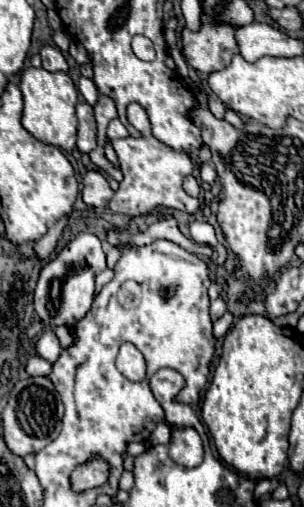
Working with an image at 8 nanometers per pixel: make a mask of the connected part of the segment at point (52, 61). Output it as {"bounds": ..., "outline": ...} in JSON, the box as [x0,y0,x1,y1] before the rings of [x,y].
{"bounds":[40,45,68,73],"outline":[[[46,45],[40,49],[40,55],[42,55],[42,67],[46,71],[52,71],[52,73],[68,73],[68,63],[62,55],[62,51],[58,47],[52,47],[52,45]]]}

